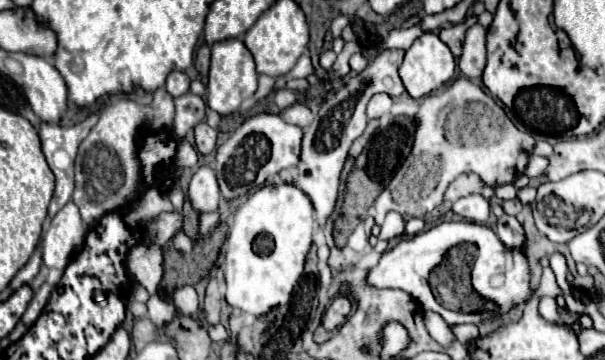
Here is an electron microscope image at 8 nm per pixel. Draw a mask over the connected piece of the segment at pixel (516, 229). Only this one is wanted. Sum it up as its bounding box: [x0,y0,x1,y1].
[496,214,526,248]

